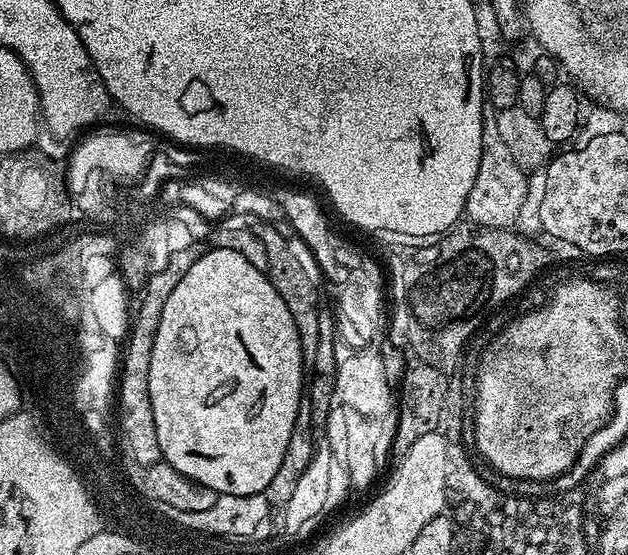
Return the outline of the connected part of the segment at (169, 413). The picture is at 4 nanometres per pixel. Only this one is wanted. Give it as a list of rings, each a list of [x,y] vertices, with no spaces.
[[[209,247],[207,251],[201,251],[197,255],[194,266],[190,266],[190,270],[182,274],[182,282],[178,282],[178,286],[170,290],[170,298],[166,298],[162,306],[162,318],[158,322],[157,336],[154,338],[153,352],[150,354],[149,370],[150,406],[153,408],[154,424],[157,426],[158,444],[161,446],[163,463],[174,466],[174,470],[186,474],[186,478],[194,482],[202,482],[212,492],[222,496],[265,493],[267,486],[273,481],[274,474],[282,465],[291,431],[294,430],[302,393],[306,388],[306,361],[302,346],[298,342],[298,326],[294,326],[294,318],[290,318],[286,302],[282,302],[282,294],[274,290],[267,272],[258,270],[242,254],[235,253],[232,249]]]

